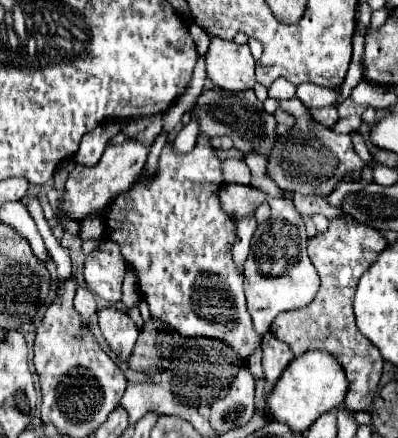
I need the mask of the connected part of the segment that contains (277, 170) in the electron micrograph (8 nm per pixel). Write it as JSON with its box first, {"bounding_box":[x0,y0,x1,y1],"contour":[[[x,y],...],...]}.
{"bounding_box":[267,97,365,195],"contour":[[[297,97],[280,101],[279,107],[295,117],[295,127],[287,135],[279,137],[279,141],[275,143],[275,147],[271,151],[269,163],[267,163],[269,175],[277,181],[277,185],[281,189],[285,189],[289,193],[299,191],[305,195],[307,193],[329,195],[333,191],[333,185],[341,179],[343,173],[361,171],[365,167],[365,163],[353,151],[349,135],[335,135],[331,129],[317,123],[311,117],[309,109]]]}

